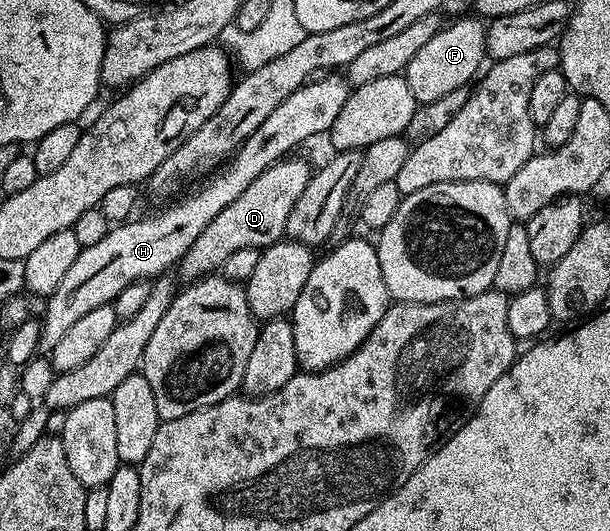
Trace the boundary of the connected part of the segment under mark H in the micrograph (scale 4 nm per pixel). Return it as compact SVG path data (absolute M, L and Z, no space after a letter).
M327 74L322 78L312 79L289 94L289 98L285 98L285 102L281 102L281 106L277 106L277 110L273 110L273 114L269 114L269 118L265 118L265 122L261 122L261 126L257 126L253 134L249 134L247 141L235 149L229 162L218 169L220 172L200 192L185 197L148 220L132 218L116 223L107 231L105 238L101 238L101 242L80 248L73 267L65 273L65 278L61 278L57 290L46 297L47 309L41 315L38 351L50 354L57 342L65 338L65 330L70 330L80 318L85 318L89 310L97 310L97 306L114 302L117 294L125 290L125 286L170 273L183 259L189 246L197 242L201 230L205 230L205 226L209 226L209 222L213 222L213 218L217 218L217 214L221 214L221 210L225 210L229 202L241 198L243 191L255 179L261 178L264 170L294 153L291 151L298 144L303 144L322 132L323 135L330 133L351 90L352 87L343 74Z

